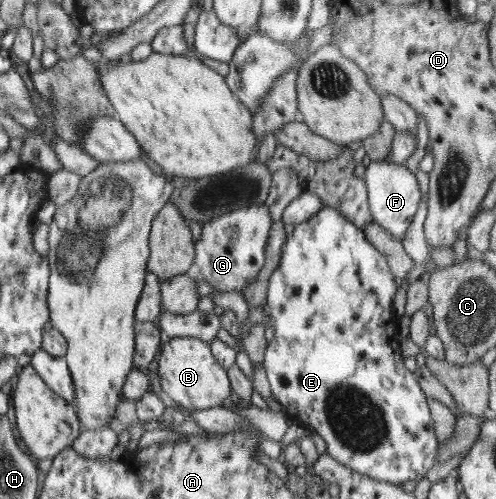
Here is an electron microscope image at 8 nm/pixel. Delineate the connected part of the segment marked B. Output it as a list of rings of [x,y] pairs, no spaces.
[[[165,338],[157,373],[162,390],[185,411],[220,407],[230,396],[230,382],[226,376],[226,369],[213,354],[210,354],[210,346],[198,338]]]

